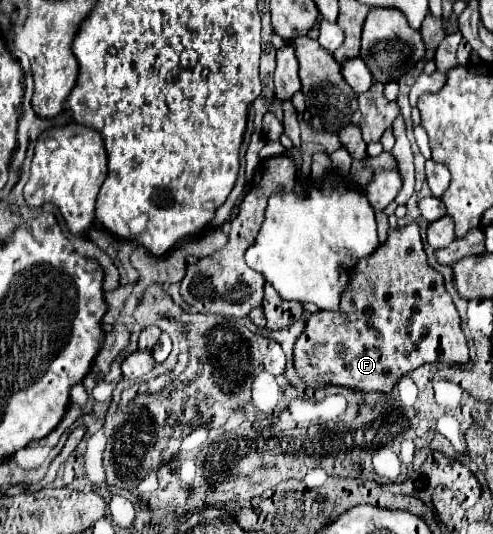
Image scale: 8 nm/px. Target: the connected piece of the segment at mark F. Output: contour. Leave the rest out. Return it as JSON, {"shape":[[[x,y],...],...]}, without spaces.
{"shape":[[[416,222],[390,230],[388,240],[378,246],[374,256],[358,264],[358,268],[354,270],[354,280],[342,296],[342,310],[346,314],[328,310],[312,314],[306,322],[302,336],[296,340],[294,366],[300,378],[310,388],[318,388],[324,384],[340,384],[360,392],[390,394],[392,386],[404,374],[416,370],[426,362],[468,362],[468,340],[460,328],[460,314],[444,288],[442,274],[428,266]]]}

